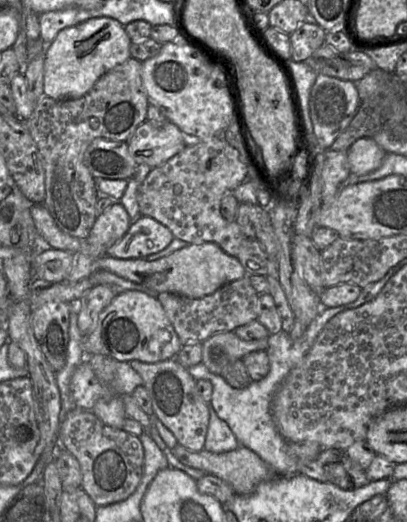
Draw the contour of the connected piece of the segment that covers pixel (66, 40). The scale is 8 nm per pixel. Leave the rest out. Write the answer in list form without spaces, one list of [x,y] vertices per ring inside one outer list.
[[[110,17],[91,18],[61,30],[45,48],[44,95],[53,100],[81,98],[104,74],[131,57],[131,43],[125,27]]]

